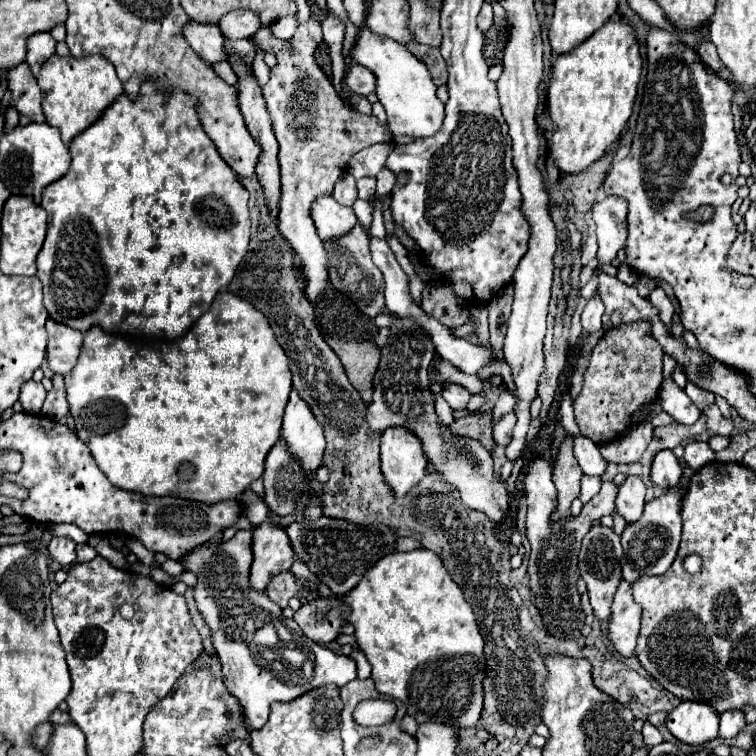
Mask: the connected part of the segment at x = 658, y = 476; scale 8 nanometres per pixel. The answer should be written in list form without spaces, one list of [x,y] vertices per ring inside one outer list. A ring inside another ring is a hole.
[[[660,450],[652,460],[650,480],[656,486],[672,488],[680,482],[680,476],[682,476],[682,468],[678,464],[678,458],[672,454],[672,450]]]

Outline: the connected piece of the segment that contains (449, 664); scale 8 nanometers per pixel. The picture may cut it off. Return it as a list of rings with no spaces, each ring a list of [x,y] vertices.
[[[418,548],[418,550],[410,550],[410,552],[394,552],[394,554],[388,554],[388,556],[380,558],[364,574],[364,580],[360,580],[360,584],[356,588],[352,588],[344,596],[344,602],[346,602],[346,606],[350,606],[350,614],[348,614],[346,620],[354,626],[356,642],[362,648],[362,652],[366,654],[368,662],[372,664],[372,680],[374,680],[378,692],[402,700],[406,704],[406,708],[408,708],[408,714],[414,716],[418,720],[418,724],[422,724],[422,722],[444,722],[444,724],[452,724],[456,728],[462,728],[462,726],[464,728],[466,726],[470,728],[470,726],[476,726],[478,724],[480,712],[482,712],[482,696],[484,696],[484,692],[482,692],[482,678],[484,678],[484,670],[486,670],[484,668],[484,652],[482,652],[484,638],[480,634],[480,628],[476,626],[472,608],[464,600],[462,590],[454,584],[452,576],[448,574],[448,570],[444,568],[444,564],[440,562],[440,558],[434,552],[424,550],[424,548]]]

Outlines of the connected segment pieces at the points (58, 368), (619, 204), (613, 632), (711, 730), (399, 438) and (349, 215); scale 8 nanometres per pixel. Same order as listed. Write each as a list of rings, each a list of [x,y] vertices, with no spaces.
[[[56,320],[46,322],[48,332],[48,364],[54,372],[66,374],[76,364],[80,348],[82,348],[82,334],[74,328],[68,328]]]
[[[606,196],[604,200],[596,202],[592,206],[592,220],[596,224],[596,236],[598,236],[598,260],[600,262],[612,262],[616,258],[616,252],[624,248],[624,240],[628,238],[628,226],[626,226],[626,200],[620,196]]]
[[[622,580],[612,602],[612,614],[608,620],[608,638],[614,650],[624,658],[634,656],[636,638],[640,630],[640,616],[642,608],[632,598],[632,586],[626,580]]]
[[[680,702],[666,718],[668,730],[684,744],[700,746],[718,736],[720,714],[708,704],[700,702]]]
[[[386,428],[380,452],[384,480],[396,496],[404,496],[424,478],[428,460],[424,458],[420,438],[408,432],[408,428]]]
[[[320,196],[320,200],[312,202],[312,220],[322,240],[332,240],[346,234],[358,222],[352,208],[338,204],[332,196]]]

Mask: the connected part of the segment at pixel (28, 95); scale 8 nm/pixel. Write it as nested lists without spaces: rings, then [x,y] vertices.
[[[26,62],[18,64],[16,68],[8,70],[8,90],[12,92],[12,104],[18,108],[20,114],[28,116],[32,122],[44,122],[42,114],[42,90],[32,76]]]

